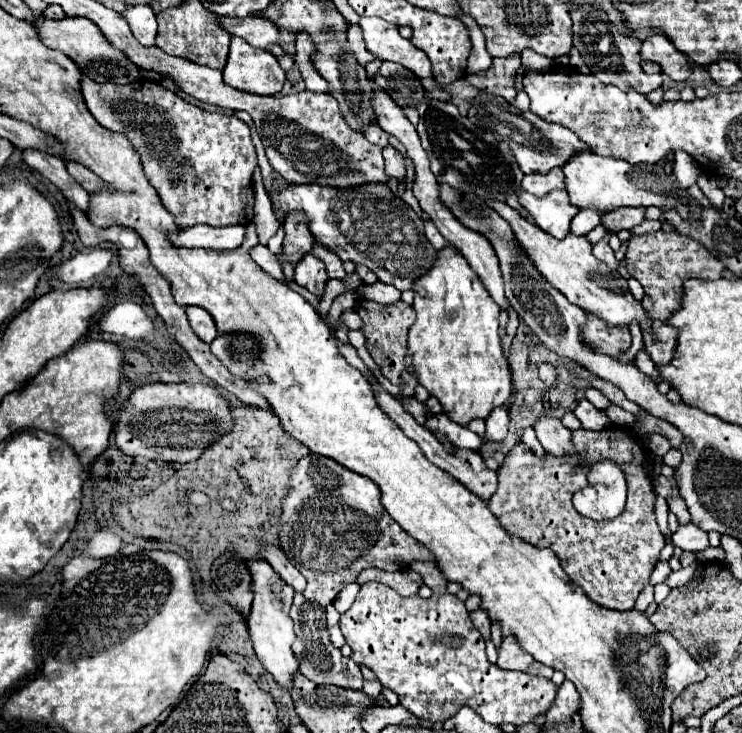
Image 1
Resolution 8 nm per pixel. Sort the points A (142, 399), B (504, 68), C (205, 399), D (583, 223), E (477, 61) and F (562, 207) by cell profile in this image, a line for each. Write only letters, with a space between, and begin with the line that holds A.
A C
B
D
E
F

